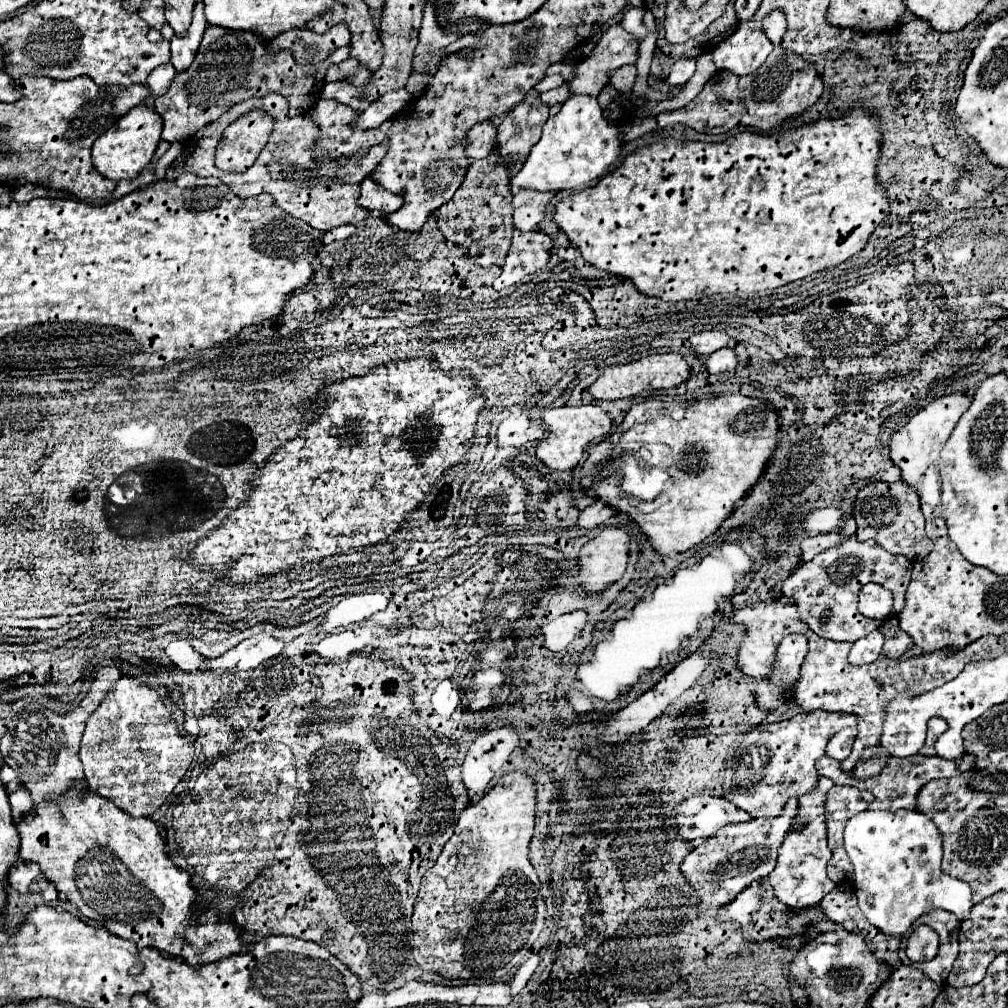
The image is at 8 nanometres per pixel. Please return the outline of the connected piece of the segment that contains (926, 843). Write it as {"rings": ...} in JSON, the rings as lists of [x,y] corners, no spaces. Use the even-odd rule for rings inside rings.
{"rings":[[[863,810],[847,820],[845,832],[845,850],[849,854],[849,860],[855,868],[855,896],[859,900],[859,908],[865,914],[865,918],[879,928],[887,936],[903,936],[911,924],[929,908],[943,908],[957,916],[959,922],[965,922],[969,918],[969,912],[973,908],[971,900],[971,888],[967,882],[953,878],[943,872],[941,868],[941,834],[937,826],[919,810],[897,810],[897,812],[885,812],[885,810]]]}

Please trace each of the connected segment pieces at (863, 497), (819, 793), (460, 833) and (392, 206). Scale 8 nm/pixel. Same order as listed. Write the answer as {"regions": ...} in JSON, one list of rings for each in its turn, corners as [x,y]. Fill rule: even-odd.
{"regions":[[[[871,482],[863,486],[857,494],[853,518],[857,522],[857,538],[865,542],[869,538],[877,540],[891,554],[903,554],[911,562],[923,560],[933,550],[933,542],[925,536],[925,518],[919,510],[917,492],[905,482]]],[[[819,776],[817,786],[799,798],[797,820],[803,822],[801,828],[791,828],[785,834],[785,840],[779,848],[779,858],[775,870],[769,874],[769,882],[775,888],[775,896],[793,908],[815,906],[821,898],[835,888],[835,884],[827,878],[827,862],[831,860],[831,850],[827,848],[827,826],[825,826],[825,794],[833,782],[825,776]]],[[[515,770],[509,772],[505,776],[499,778],[499,782],[485,792],[479,800],[471,800],[467,804],[467,808],[459,814],[459,820],[455,824],[455,834],[449,838],[449,842],[445,844],[441,856],[437,858],[435,866],[431,870],[425,872],[423,880],[421,880],[421,888],[419,888],[419,896],[415,900],[415,912],[413,912],[413,956],[415,962],[419,964],[419,968],[429,970],[429,972],[437,972],[443,978],[465,978],[465,980],[475,980],[475,982],[497,982],[501,980],[511,968],[515,968],[523,956],[531,950],[531,944],[537,940],[537,936],[541,934],[543,926],[545,926],[545,918],[547,918],[547,906],[545,900],[541,896],[541,882],[529,862],[529,840],[533,834],[533,816],[535,816],[535,804],[537,804],[537,782],[535,776]]],[[[369,176],[361,182],[359,206],[367,208],[367,210],[381,210],[381,212],[389,214],[389,212],[399,210],[401,204],[403,204],[403,196],[401,194],[387,192],[381,184],[377,184],[375,180],[371,180]]]]}

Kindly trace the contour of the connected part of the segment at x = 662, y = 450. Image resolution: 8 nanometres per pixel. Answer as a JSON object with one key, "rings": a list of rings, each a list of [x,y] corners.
{"rings":[[[733,394],[697,400],[695,404],[649,398],[631,406],[613,434],[587,448],[589,458],[581,466],[581,486],[585,490],[595,490],[597,498],[629,514],[659,554],[675,556],[703,542],[729,518],[737,502],[761,478],[765,464],[775,452],[777,434],[777,412],[769,402],[759,398]]]}

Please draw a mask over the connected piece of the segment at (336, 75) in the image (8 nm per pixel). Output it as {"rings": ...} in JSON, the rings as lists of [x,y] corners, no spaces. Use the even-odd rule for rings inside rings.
{"rings":[[[349,58],[349,60],[341,62],[339,66],[331,66],[327,70],[325,82],[337,82],[343,78],[349,78],[351,84],[355,84],[355,86],[363,86],[363,84],[367,84],[367,78],[371,78],[371,72],[359,60]]]}

